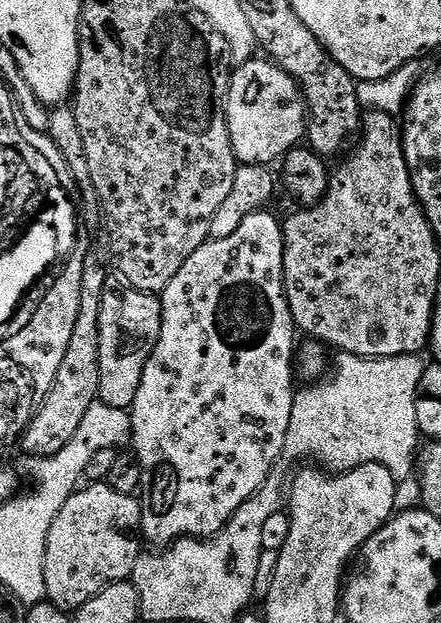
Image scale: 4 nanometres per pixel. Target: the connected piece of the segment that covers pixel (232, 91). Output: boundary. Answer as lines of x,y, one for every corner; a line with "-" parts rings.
269,59
245,61
237,66
230,75
230,88
226,90
226,122
232,139
232,151
239,165
265,165
267,167
281,162
287,151
299,144
298,140
306,137
306,98
302,89
292,79
292,75
274,64

